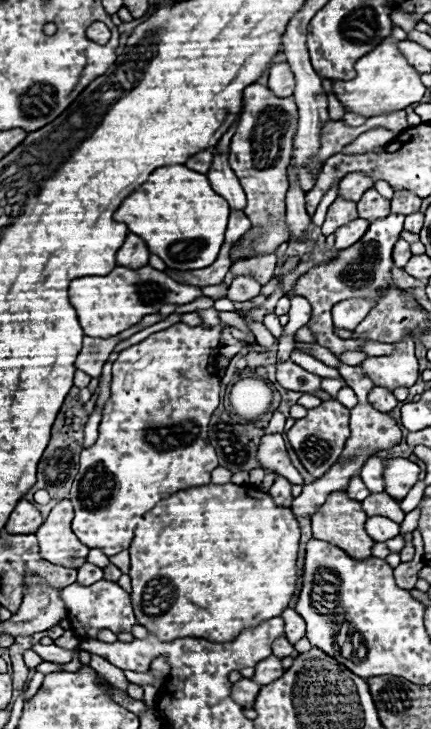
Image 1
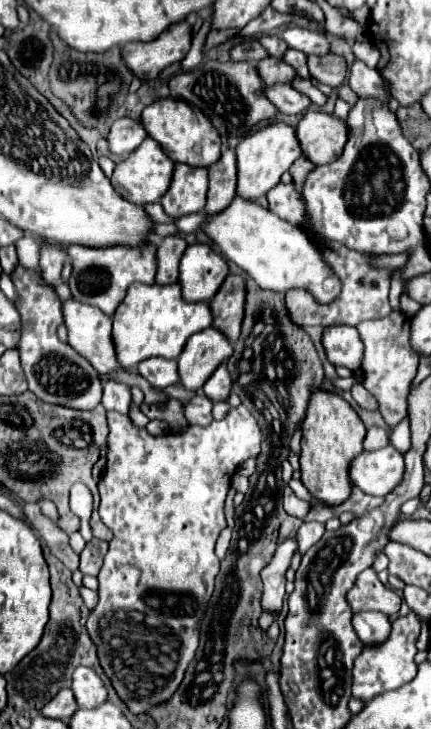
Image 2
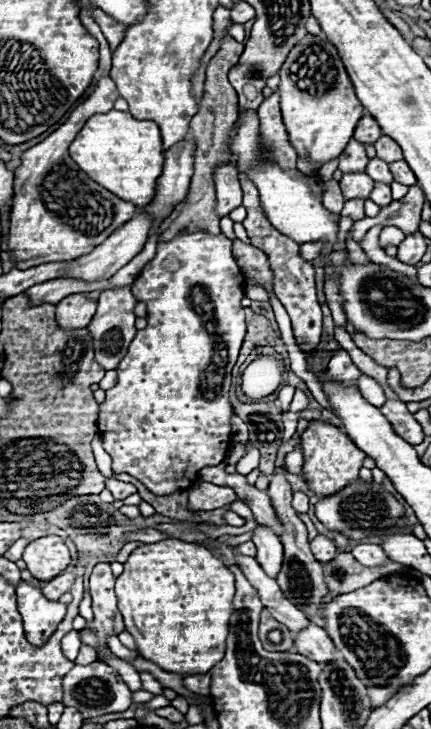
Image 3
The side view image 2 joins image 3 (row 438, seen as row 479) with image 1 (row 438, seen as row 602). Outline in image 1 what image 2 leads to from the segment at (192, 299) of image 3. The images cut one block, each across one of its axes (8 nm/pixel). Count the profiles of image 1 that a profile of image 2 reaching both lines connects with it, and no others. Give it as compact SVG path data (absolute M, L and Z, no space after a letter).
M178 322L120 352L112 366L112 394L102 410L98 440L82 450L80 472L70 490L76 510L72 530L88 548L100 548L106 556L128 550L134 526L156 502L178 490L210 482L210 472L218 466L216 452L208 446L208 422L220 400L220 378L216 376L214 360L220 334L226 326L226 322L212 328Z

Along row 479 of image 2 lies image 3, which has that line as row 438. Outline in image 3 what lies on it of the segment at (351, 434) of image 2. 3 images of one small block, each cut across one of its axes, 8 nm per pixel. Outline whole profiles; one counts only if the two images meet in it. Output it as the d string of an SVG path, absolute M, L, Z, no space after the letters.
M312 420L308 428L302 432L302 452L304 452L304 474L308 478L308 486L318 496L336 494L350 482L358 478L358 470L362 468L362 460L366 454L356 448L356 444L336 426L320 420Z

